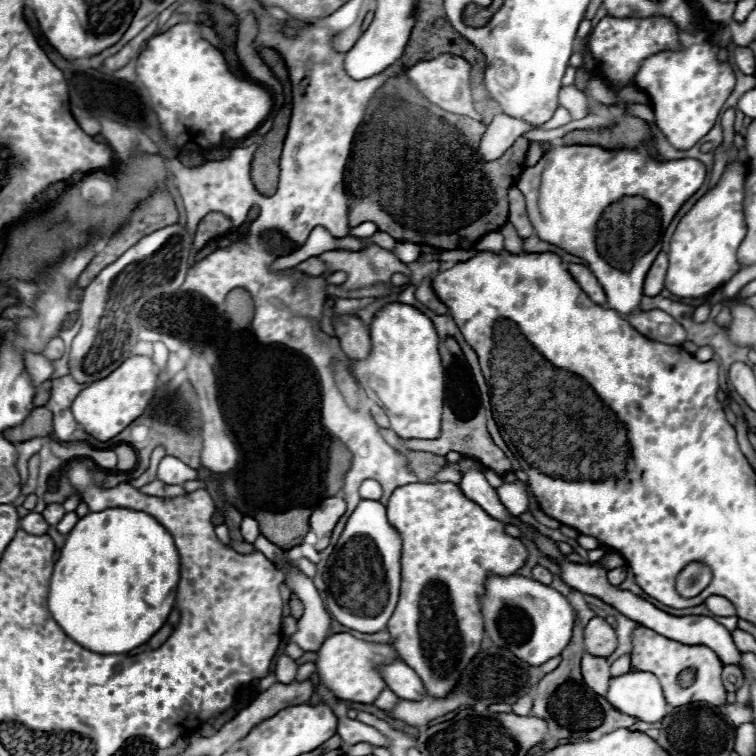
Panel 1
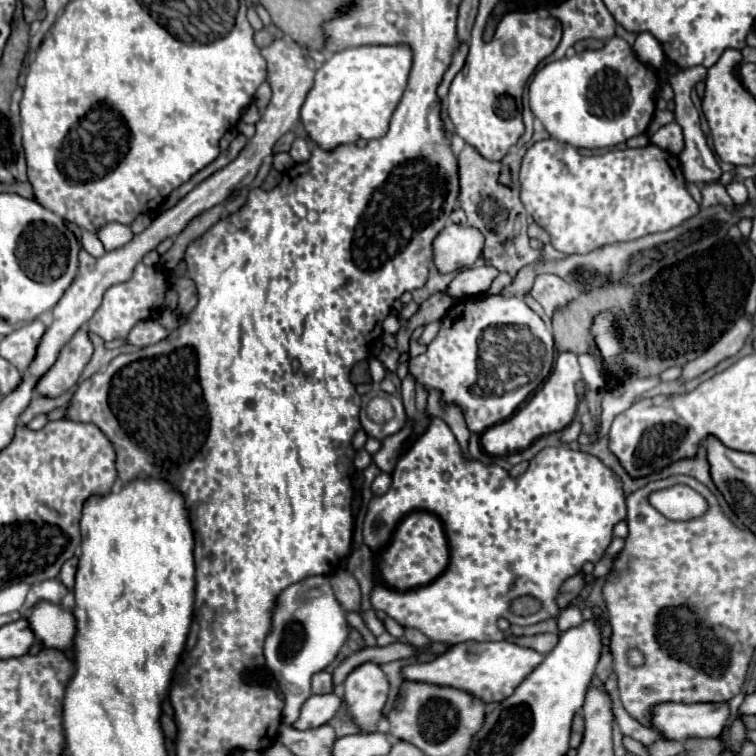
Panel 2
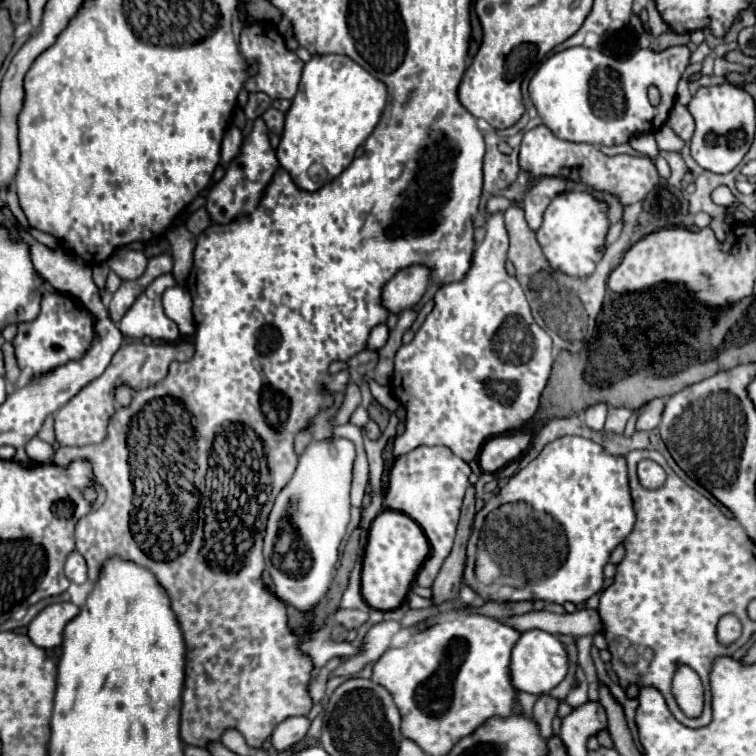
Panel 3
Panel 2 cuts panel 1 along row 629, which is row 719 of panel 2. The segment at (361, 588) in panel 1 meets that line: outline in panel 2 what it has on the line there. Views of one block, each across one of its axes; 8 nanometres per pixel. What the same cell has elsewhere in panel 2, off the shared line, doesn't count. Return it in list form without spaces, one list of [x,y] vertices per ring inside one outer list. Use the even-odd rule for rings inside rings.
[[[366,662],[352,670],[344,680],[344,704],[348,718],[362,734],[378,732],[384,720],[384,704],[388,698],[388,680],[378,664]]]

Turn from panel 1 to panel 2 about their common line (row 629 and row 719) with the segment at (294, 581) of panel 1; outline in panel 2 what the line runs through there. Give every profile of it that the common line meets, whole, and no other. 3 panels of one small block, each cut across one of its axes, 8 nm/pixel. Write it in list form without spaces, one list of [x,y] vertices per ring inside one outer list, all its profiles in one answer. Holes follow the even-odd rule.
[[[336,694],[310,696],[300,710],[300,718],[294,722],[294,728],[310,730],[310,728],[324,726],[336,714],[340,704],[342,704],[342,700]]]

